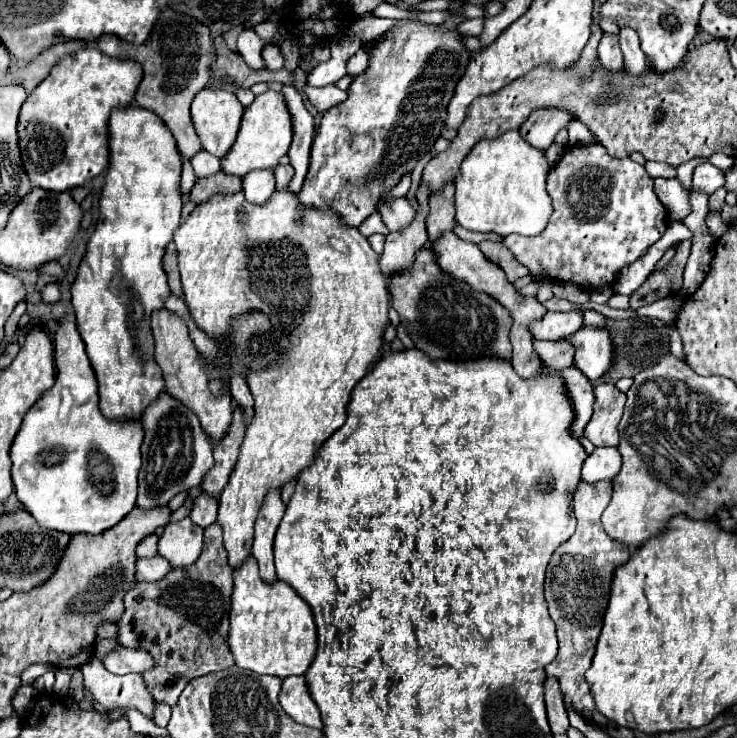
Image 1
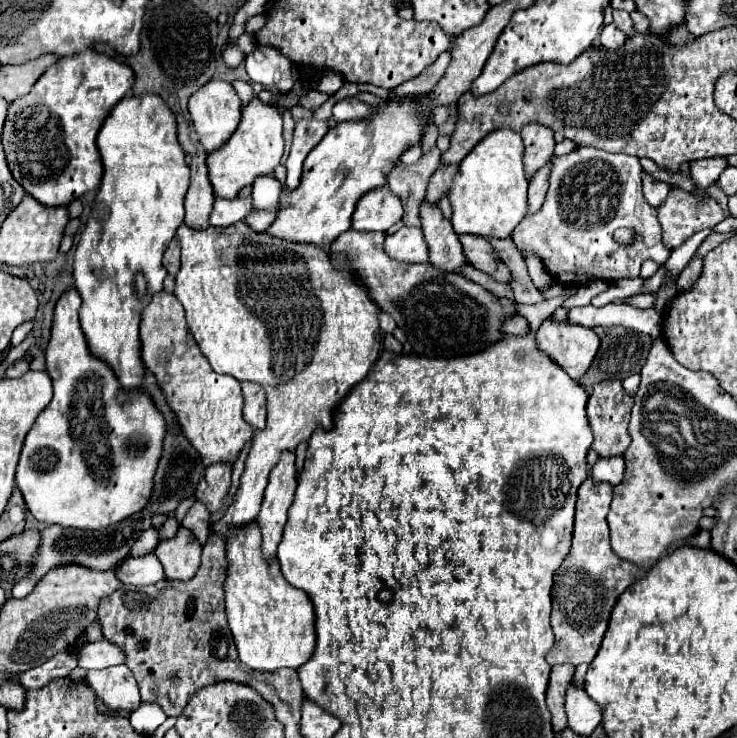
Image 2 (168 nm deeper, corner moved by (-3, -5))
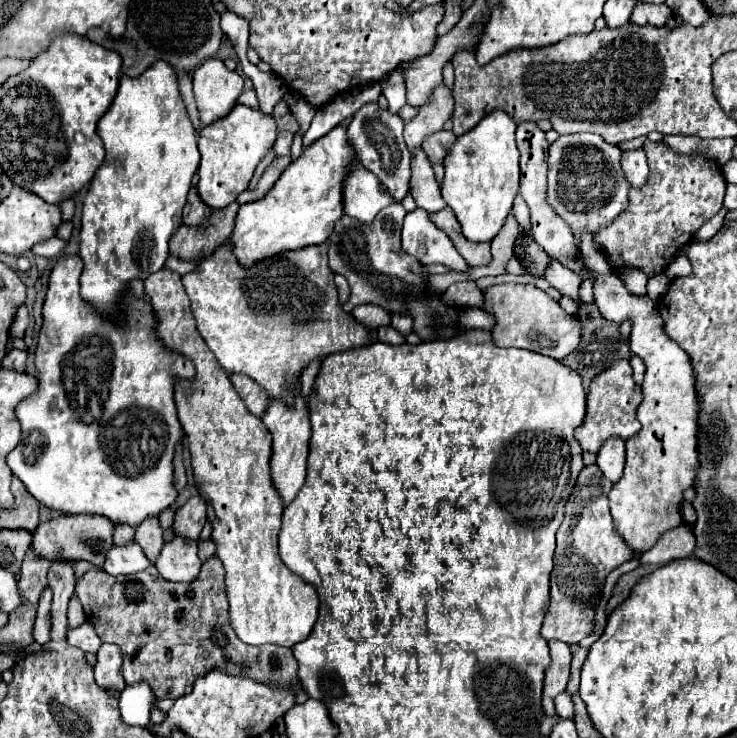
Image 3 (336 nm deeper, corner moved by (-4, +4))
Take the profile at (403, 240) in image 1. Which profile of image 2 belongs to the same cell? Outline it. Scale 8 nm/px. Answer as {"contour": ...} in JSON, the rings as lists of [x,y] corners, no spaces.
{"contour":[[[435,147],[427,155],[423,155],[413,167],[405,167],[399,163],[389,175],[387,185],[403,203],[403,209],[405,209],[403,223],[407,227],[421,227],[419,209],[425,199],[429,179],[439,167],[439,155],[441,151]]]}

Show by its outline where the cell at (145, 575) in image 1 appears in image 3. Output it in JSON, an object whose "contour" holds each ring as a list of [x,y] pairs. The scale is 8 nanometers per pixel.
{"contour":[[[136,542],[126,544],[126,546],[112,546],[108,550],[108,556],[104,562],[104,570],[112,576],[134,574],[134,572],[140,572],[148,566],[150,566],[150,562]]]}

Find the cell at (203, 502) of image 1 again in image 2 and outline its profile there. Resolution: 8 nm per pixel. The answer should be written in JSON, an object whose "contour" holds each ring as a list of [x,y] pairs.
{"contour":[[[197,501],[197,503],[189,509],[189,513],[187,513],[185,519],[181,521],[181,525],[187,527],[187,529],[191,529],[191,531],[195,533],[195,537],[199,539],[199,543],[203,545],[205,539],[207,539],[207,533],[209,533],[209,511],[207,511],[207,507]]]}

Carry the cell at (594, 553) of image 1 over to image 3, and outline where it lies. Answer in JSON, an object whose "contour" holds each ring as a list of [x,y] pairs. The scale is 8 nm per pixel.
{"contour":[[[582,468],[572,496],[566,502],[564,522],[558,528],[558,546],[554,554],[554,570],[550,574],[550,606],[544,618],[542,636],[546,640],[562,640],[566,644],[580,642],[592,632],[594,610],[600,600],[606,576],[634,556],[632,548],[620,540],[608,508],[608,492],[612,482],[604,478],[600,468]]]}

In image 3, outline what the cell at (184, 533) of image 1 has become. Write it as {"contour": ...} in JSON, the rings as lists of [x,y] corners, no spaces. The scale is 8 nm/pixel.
{"contour":[[[172,538],[162,546],[160,556],[156,558],[154,566],[158,568],[158,572],[164,580],[192,582],[192,580],[196,580],[200,566],[202,566],[196,550],[198,550],[196,540]]]}

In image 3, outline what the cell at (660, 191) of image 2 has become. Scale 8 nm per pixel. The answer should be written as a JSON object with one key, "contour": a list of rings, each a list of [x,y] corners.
{"contour":[[[644,150],[624,152],[620,164],[624,168],[624,176],[626,176],[630,186],[642,186],[646,182],[646,178],[648,178],[648,162],[646,162],[646,156],[644,156]]]}

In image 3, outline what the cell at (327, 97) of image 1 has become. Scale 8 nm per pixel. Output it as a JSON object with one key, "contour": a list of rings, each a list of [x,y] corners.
{"contour":[[[376,102],[364,104],[352,116],[352,122],[348,126],[348,142],[354,150],[356,160],[378,176],[378,180],[384,184],[384,188],[388,188],[394,202],[402,202],[402,198],[408,194],[408,180],[410,180],[412,154],[406,148],[402,130],[404,130],[404,122],[400,120],[400,116],[390,114],[388,110],[382,110]]]}

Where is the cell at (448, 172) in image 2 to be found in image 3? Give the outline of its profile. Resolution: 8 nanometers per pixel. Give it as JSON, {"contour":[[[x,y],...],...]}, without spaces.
{"contour":[[[440,130],[440,132],[434,132],[432,136],[428,136],[428,140],[424,140],[422,148],[424,152],[428,154],[430,162],[442,162],[444,156],[446,156],[446,148],[456,140],[454,132],[448,132],[448,130]]]}

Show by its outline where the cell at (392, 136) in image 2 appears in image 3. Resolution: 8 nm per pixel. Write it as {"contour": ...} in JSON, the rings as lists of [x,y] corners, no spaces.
{"contour":[[[336,126],[332,132],[328,132],[328,136],[320,138],[316,144],[306,148],[300,158],[290,162],[290,166],[282,172],[278,182],[270,188],[270,192],[264,198],[242,204],[238,208],[234,232],[230,236],[234,256],[240,260],[240,266],[252,266],[252,264],[266,260],[266,258],[272,258],[280,252],[300,250],[306,246],[316,246],[316,244],[326,242],[334,230],[336,220],[340,220],[340,216],[344,214],[342,182],[344,182],[344,176],[348,174],[348,168],[352,166],[352,162],[356,162],[356,160],[354,160],[354,152],[348,144],[346,128]]]}

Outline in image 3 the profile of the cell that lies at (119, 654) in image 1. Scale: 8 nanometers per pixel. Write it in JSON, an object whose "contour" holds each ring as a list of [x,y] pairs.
{"contour":[[[84,622],[76,628],[70,628],[68,630],[68,642],[72,646],[80,648],[82,652],[92,652],[92,654],[96,654],[98,648],[102,646],[102,640],[96,636],[92,624],[88,624],[88,622]]]}

